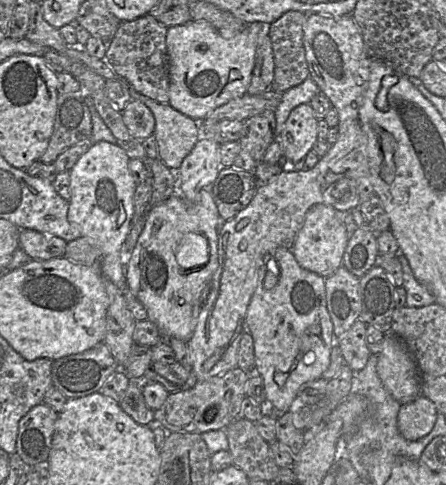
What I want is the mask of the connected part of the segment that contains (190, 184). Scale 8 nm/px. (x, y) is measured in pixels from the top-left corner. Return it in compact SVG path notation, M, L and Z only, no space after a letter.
M200 139L184 158L178 175L178 191L174 194L193 202L199 192L213 184L221 166L220 144L211 139Z

